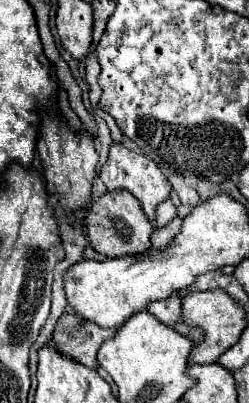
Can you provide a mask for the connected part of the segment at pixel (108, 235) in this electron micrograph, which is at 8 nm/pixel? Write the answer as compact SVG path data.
M124 190L108 192L96 198L92 202L92 208L88 208L88 214L84 216L84 226L88 238L92 238L92 248L108 258L146 252L150 248L150 234L154 230L146 214L140 210L140 202Z

